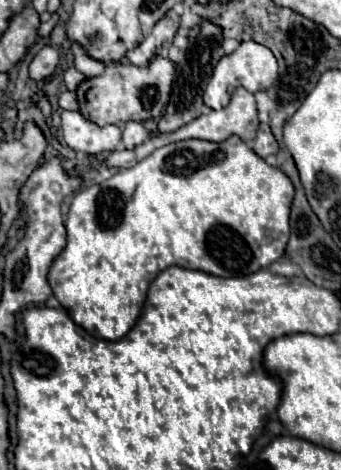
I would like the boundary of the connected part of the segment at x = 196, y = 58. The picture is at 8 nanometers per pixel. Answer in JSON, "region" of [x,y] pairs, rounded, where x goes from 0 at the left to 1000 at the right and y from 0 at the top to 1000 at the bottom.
{"region":[[[592,47],[587,51],[587,72],[569,89],[569,98],[557,102],[551,111],[551,128],[540,136],[540,145],[522,153],[516,162],[516,174],[504,183],[504,200],[499,200],[499,217],[493,217],[493,230],[481,238],[481,247],[469,251],[463,260],[463,277],[469,281],[510,281],[534,268],[545,268],[551,260],[563,260],[569,251],[581,251],[592,243],[592,230],[598,230],[598,217],[592,217],[592,200],[598,200],[598,187],[604,187],[604,170],[610,170],[610,145],[622,153],[622,145],[639,136],[639,123],[657,119],[651,102],[645,102],[645,89],[651,89],[651,68],[639,55],[628,55],[622,47]]]}

